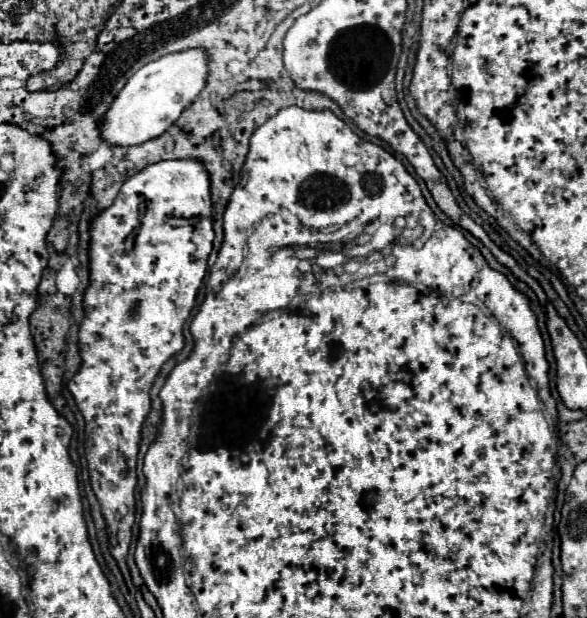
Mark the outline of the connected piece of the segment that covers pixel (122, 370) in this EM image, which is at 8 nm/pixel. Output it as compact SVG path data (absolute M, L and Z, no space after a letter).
M175 159L175 161L159 161L155 165L145 167L143 171L139 171L137 175L133 175L131 179L127 179L115 199L115 203L105 209L101 215L97 215L97 219L93 219L91 223L91 249L89 249L89 287L85 289L85 299L83 299L83 307L85 307L85 319L81 323L79 329L79 347L81 347L81 369L79 373L69 381L69 391L73 393L77 407L81 409L83 417L85 417L85 435L89 435L87 443L85 443L85 451L87 451L87 463L89 463L89 475L91 475L91 487L101 503L101 513L105 517L107 523L107 533L109 533L109 545L111 545L111 555L117 559L119 569L123 575L125 584L132 595L138 592L138 588L133 584L132 578L126 563L127 551L132 538L132 526L135 521L135 485L137 485L137 451L139 451L139 441L141 441L141 425L151 409L151 401L149 401L149 387L153 385L153 379L157 377L161 365L173 357L175 353L179 353L183 349L183 325L195 305L195 295L203 283L205 271L207 271L207 257L211 253L211 245L213 245L213 219L211 219L211 197L209 197L209 175L207 171L201 167L201 163L193 161L193 159Z

